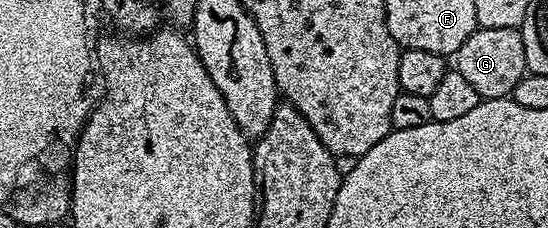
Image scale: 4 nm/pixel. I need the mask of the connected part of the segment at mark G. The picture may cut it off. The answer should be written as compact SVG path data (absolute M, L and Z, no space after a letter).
M481 26L458 48L454 56L454 69L462 72L474 92L483 100L486 98L507 98L514 92L518 80L528 73L526 44L517 28L486 28Z

